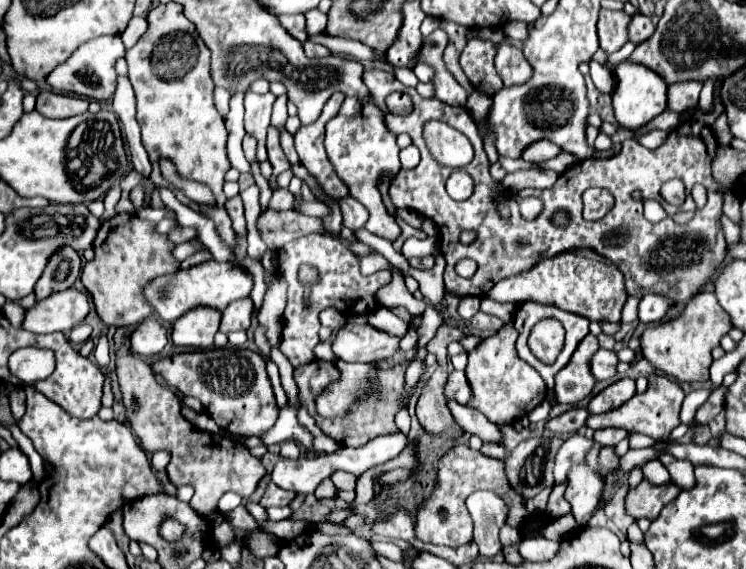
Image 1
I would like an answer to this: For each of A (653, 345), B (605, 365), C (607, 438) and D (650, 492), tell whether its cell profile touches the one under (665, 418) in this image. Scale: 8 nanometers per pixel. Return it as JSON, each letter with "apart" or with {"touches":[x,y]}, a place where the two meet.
{"A":{"touches":[667,376]},"B":"apart","C":{"touches":[612,427]},"D":"apart"}

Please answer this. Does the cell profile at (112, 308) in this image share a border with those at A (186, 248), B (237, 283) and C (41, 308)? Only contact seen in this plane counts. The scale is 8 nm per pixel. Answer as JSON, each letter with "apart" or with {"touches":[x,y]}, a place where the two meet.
{"A":{"touches":[173,255]},"B":{"touches":[149,282]},"C":{"touches":[87,294]}}

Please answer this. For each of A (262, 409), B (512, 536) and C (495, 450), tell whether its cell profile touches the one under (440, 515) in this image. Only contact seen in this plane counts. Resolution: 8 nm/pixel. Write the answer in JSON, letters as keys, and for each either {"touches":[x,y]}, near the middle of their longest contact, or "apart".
{"A":"apart","B":{"touches":[514,527]},"C":{"touches":[491,457]}}

